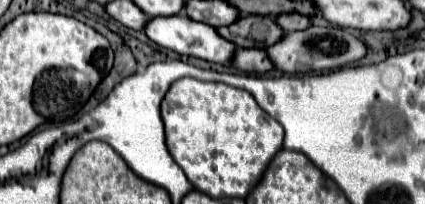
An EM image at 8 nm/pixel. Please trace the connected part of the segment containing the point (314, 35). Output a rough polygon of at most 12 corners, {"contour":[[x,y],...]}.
{"contour":[[310,25],[266,47],[276,69],[330,71],[364,57],[340,27]]}

